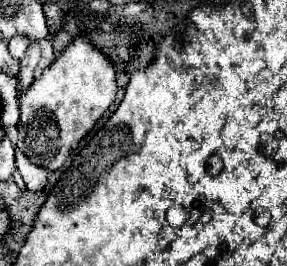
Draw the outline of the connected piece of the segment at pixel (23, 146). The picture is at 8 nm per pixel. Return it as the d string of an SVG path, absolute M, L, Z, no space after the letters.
M76 38L42 76L20 96L18 148L28 160L46 170L58 170L80 140L96 126L116 100L116 70L106 56L86 40Z

